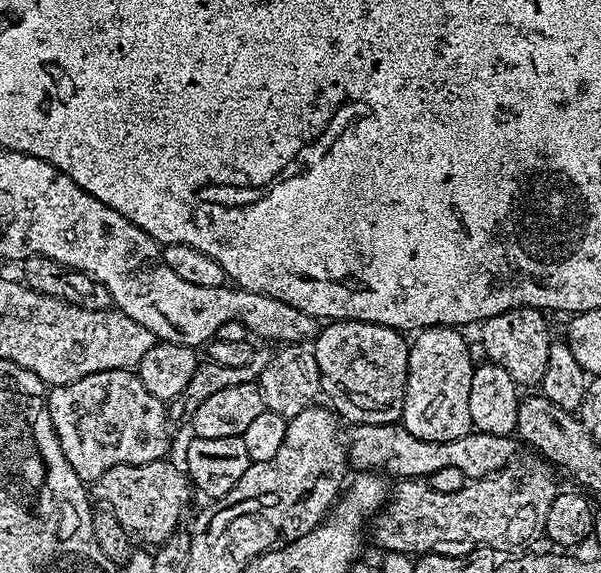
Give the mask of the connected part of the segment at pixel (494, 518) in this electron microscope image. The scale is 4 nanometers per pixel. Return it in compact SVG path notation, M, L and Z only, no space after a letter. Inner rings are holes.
M533 457L527 458L526 461L514 459L509 465L491 475L466 480L462 489L432 489L429 483L421 479L398 480L397 490L394 493L392 490L381 512L372 518L371 533L373 529L374 543L382 545L382 550L404 555L424 555L435 552L454 557L474 545L486 545L501 555L520 550L517 549L520 545L542 536L547 511L559 492L556 477L558 474L551 468L550 462Z

